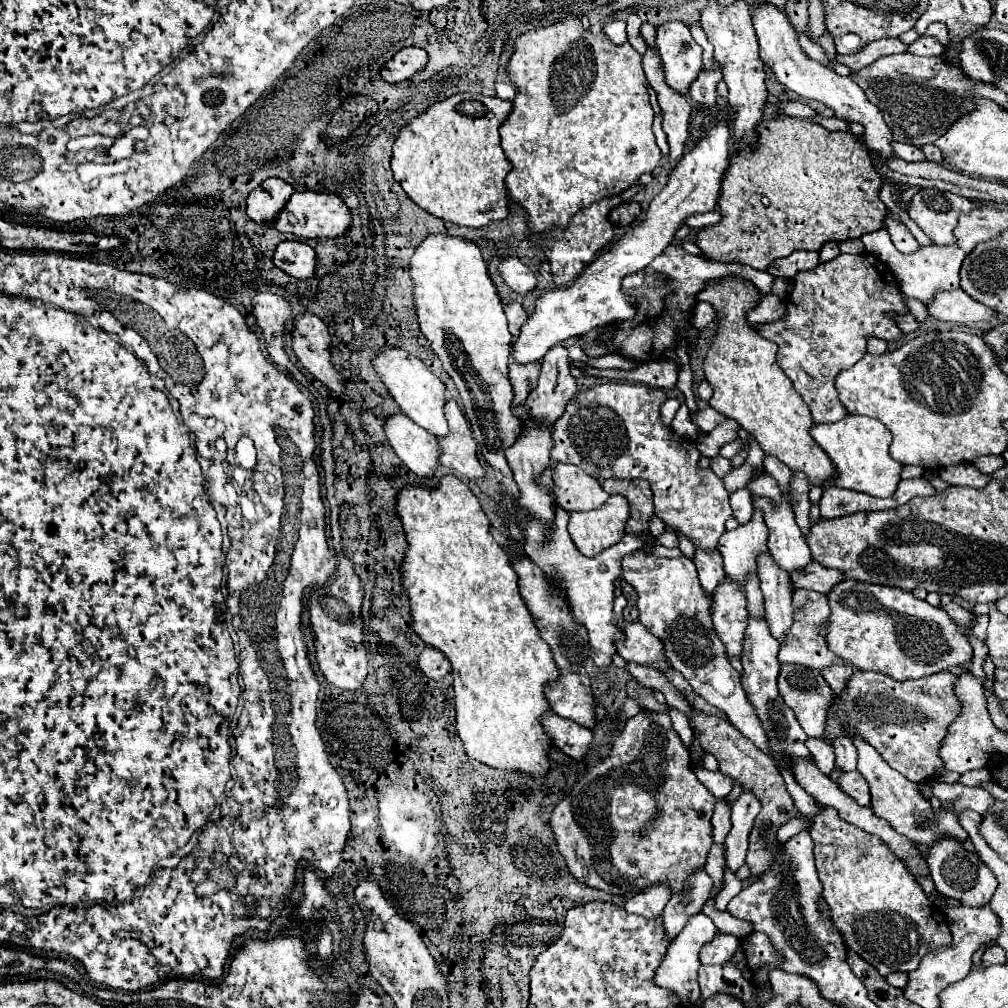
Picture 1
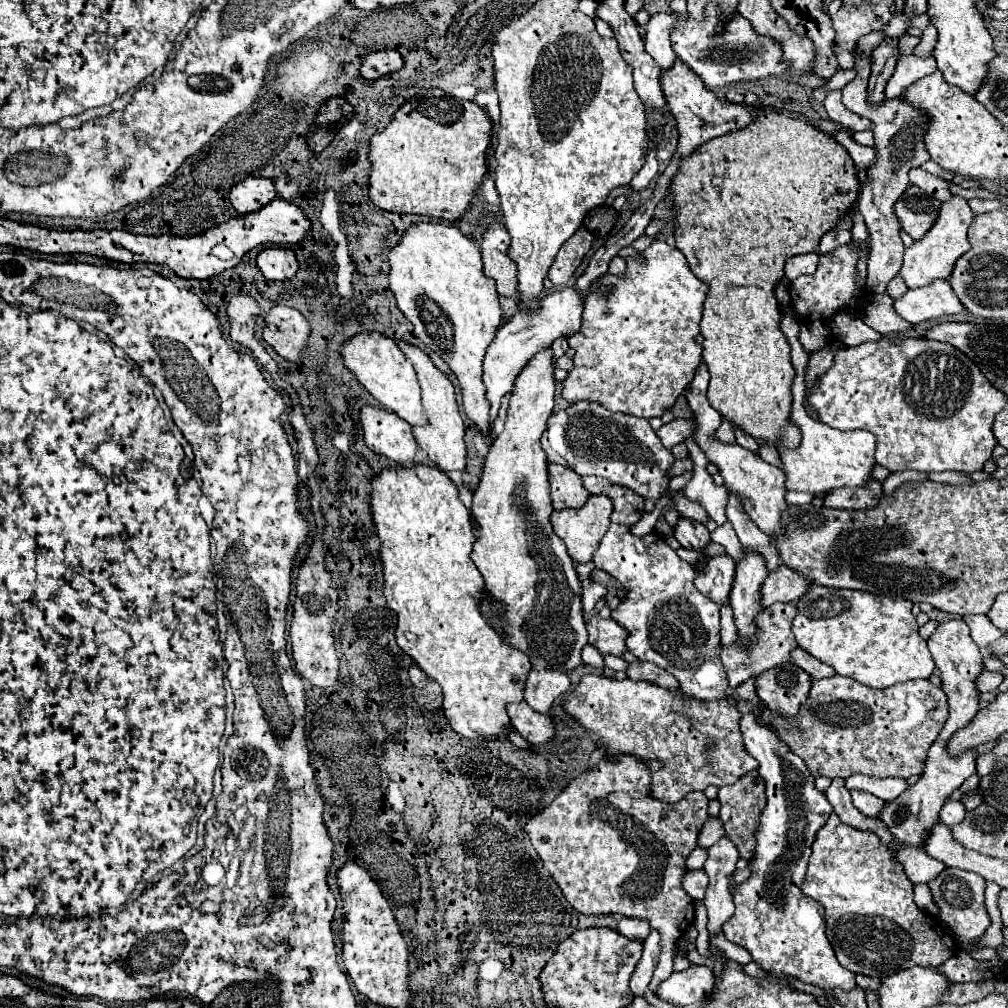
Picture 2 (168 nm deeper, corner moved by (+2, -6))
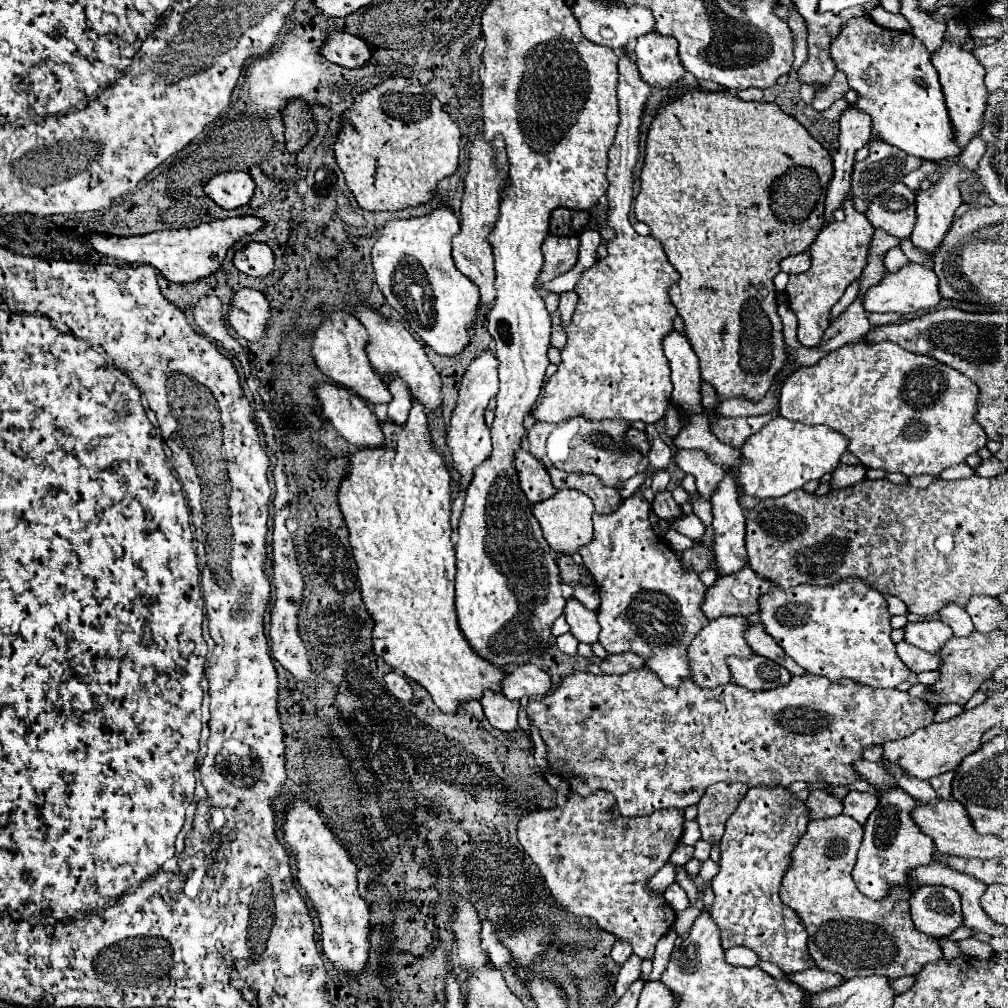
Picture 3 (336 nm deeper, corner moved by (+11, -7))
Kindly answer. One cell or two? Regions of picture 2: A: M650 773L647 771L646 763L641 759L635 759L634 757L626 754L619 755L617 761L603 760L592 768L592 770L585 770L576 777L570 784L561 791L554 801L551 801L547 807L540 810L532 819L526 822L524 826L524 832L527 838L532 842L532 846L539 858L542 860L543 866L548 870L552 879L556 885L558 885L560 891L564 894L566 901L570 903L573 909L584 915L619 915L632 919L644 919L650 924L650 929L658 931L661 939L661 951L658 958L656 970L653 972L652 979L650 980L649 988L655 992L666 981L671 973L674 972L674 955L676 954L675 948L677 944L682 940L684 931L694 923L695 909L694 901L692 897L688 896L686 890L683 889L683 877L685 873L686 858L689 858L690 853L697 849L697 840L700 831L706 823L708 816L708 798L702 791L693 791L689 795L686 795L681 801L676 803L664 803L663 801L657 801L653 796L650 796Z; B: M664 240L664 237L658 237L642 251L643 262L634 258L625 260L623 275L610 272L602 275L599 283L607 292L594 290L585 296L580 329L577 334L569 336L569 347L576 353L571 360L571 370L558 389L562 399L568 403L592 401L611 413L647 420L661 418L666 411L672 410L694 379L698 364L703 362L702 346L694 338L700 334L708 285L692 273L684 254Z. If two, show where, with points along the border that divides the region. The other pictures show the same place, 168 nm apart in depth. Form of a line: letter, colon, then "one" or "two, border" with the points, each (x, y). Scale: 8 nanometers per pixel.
A: one
B: one

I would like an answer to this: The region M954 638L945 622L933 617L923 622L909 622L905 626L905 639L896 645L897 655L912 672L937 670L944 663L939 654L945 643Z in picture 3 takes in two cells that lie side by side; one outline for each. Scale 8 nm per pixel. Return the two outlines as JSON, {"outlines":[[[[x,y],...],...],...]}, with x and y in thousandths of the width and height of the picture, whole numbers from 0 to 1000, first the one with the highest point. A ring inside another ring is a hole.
{"outlines":[[[[931,612],[916,617],[902,617],[898,621],[898,635],[927,650],[932,649],[944,633],[946,629],[941,620]]],[[[898,634],[889,640],[889,646],[903,665],[911,670],[918,666],[930,665],[937,658],[937,652],[934,652],[933,649],[920,648]]]]}

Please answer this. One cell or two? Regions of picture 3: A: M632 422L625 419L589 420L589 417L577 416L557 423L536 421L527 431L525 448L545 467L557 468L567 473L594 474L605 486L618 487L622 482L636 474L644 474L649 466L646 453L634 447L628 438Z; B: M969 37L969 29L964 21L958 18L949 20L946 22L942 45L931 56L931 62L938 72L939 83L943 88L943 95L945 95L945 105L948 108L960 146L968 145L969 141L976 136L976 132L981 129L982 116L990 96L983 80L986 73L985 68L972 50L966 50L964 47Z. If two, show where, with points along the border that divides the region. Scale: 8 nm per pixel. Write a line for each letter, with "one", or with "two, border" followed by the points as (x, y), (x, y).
A: one
B: one

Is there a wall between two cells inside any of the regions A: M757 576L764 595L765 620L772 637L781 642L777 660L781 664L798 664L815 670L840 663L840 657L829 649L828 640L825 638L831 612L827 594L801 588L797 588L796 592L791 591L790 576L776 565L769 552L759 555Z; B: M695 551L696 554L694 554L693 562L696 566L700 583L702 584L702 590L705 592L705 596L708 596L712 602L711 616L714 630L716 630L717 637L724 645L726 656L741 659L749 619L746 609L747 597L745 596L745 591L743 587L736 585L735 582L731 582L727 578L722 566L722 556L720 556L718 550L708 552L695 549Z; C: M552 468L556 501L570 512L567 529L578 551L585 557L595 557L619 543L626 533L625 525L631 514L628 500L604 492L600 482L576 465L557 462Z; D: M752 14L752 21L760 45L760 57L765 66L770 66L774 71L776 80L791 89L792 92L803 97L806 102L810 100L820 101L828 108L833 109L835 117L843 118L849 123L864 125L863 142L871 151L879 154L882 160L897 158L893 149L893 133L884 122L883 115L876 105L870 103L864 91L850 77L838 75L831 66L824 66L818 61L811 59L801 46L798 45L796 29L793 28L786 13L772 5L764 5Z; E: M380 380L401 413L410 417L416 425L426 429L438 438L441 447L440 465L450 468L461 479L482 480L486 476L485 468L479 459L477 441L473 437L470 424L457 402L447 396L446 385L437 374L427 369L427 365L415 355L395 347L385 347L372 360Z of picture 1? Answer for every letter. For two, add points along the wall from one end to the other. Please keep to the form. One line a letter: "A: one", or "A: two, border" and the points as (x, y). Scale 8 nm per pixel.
A: two, border (793, 592), (792, 624), (787, 630), (784, 640), (781, 642)
B: two, border (727, 578), (715, 589), (712, 595), (712, 602)
C: two, border (611, 496), (598, 508), (570, 512)
D: one
E: two, border (448, 397), (443, 407), (448, 431), (443, 436), (437, 437)

